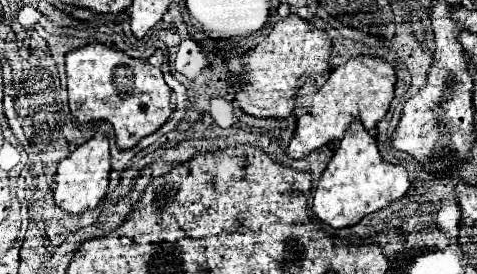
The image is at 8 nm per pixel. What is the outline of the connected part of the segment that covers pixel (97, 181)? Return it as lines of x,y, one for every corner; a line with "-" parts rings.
95,133
89,141
79,145
69,157
61,159
55,173
55,203
69,213
83,213
95,209
105,197
109,187
109,139
103,133

